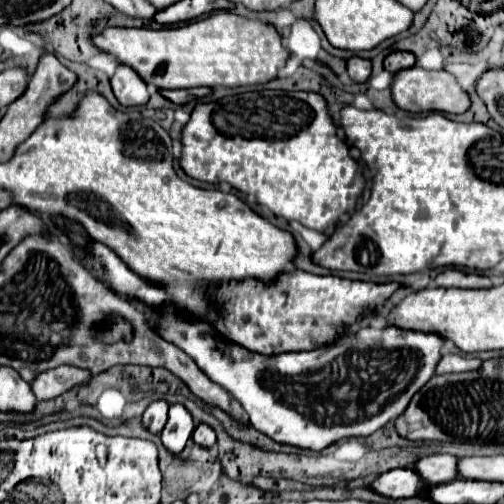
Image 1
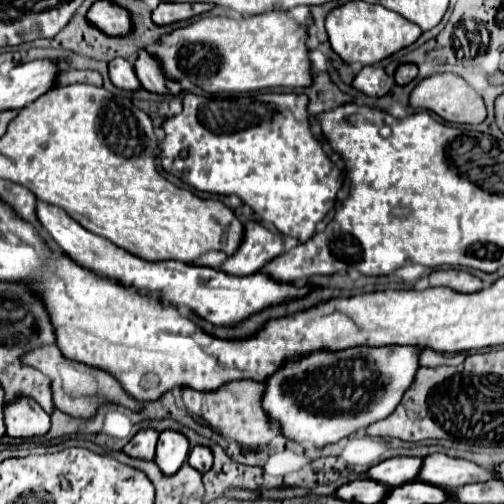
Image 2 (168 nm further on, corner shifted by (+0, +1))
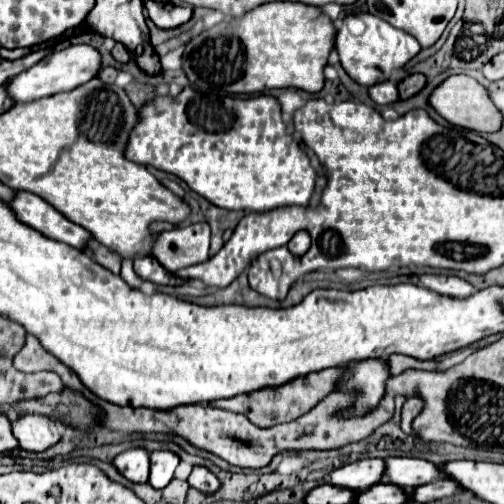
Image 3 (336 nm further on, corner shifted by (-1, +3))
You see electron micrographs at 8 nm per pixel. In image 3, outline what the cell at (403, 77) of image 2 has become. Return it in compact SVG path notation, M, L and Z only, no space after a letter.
M410 74L406 76L402 82L398 82L398 92L400 92L400 98L406 100L410 96L414 96L416 92L422 90L422 86L426 84L426 78L424 74Z

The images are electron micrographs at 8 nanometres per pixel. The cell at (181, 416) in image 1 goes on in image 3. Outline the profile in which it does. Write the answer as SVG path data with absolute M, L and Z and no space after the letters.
M156 450L150 454L150 478L148 482L154 488L164 488L174 478L174 470L180 464L180 458L170 450Z

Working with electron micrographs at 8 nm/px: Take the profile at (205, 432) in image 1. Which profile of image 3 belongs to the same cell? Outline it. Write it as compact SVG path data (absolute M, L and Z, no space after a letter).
M194 466L192 474L188 478L188 484L202 490L202 492L206 492L206 494L210 494L218 488L218 478L206 466Z

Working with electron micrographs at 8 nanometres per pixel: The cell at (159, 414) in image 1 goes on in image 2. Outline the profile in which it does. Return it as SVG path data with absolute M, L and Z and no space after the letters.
M139 430L123 448L123 452L131 458L139 460L151 460L155 456L155 444L159 434L155 430Z

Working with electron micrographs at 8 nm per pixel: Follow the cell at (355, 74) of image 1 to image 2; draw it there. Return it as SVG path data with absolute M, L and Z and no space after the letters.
M365 66L355 76L353 86L367 96L379 98L379 96L385 96L395 86L395 82L387 76L387 72L381 66Z

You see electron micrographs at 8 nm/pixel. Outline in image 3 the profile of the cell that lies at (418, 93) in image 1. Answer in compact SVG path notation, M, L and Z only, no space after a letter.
M466 74L448 76L440 86L434 88L428 102L444 120L448 120L450 124L460 126L460 128L468 128L468 130L476 130L476 132L496 132L502 124L502 114L490 100L486 88Z

